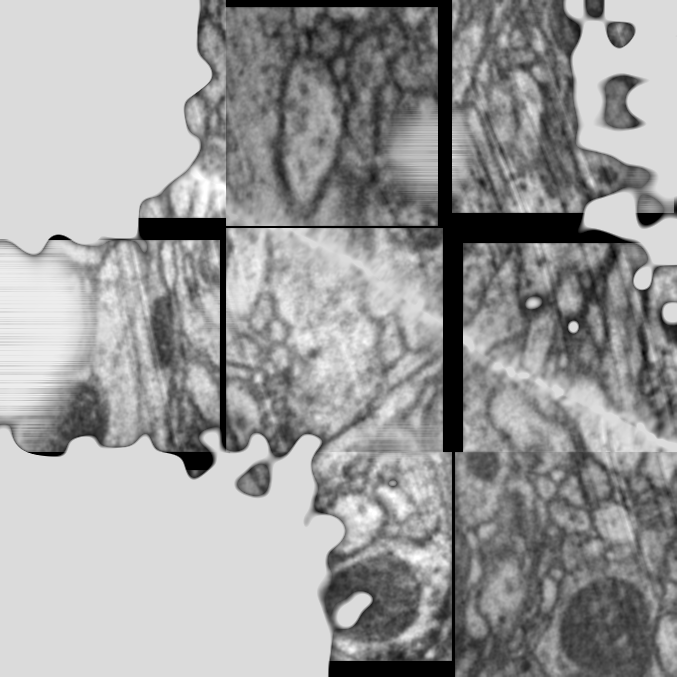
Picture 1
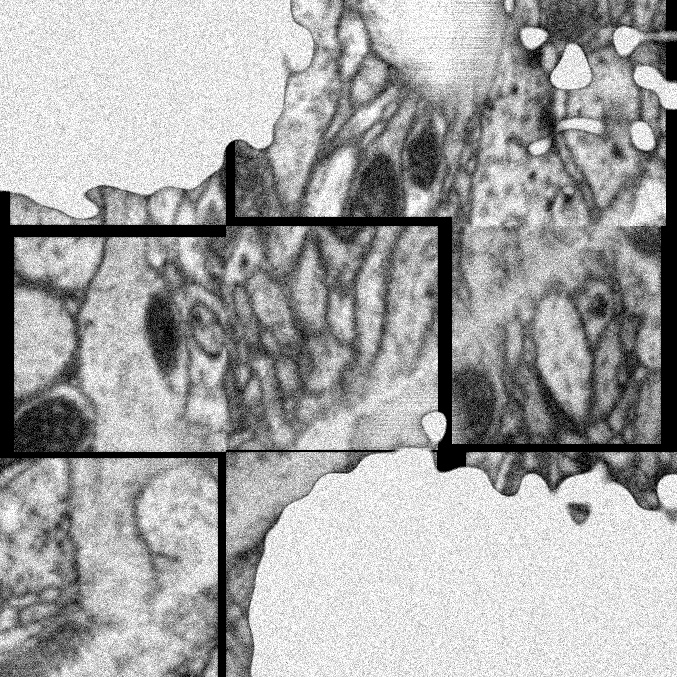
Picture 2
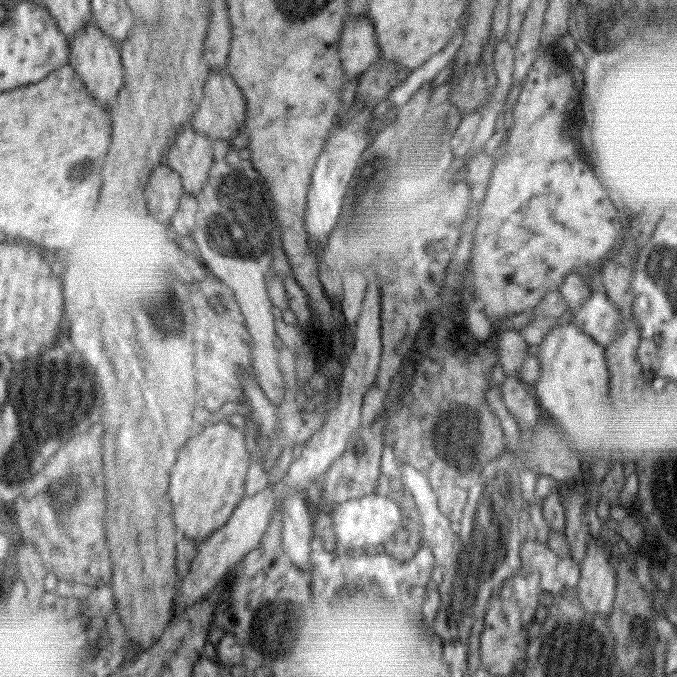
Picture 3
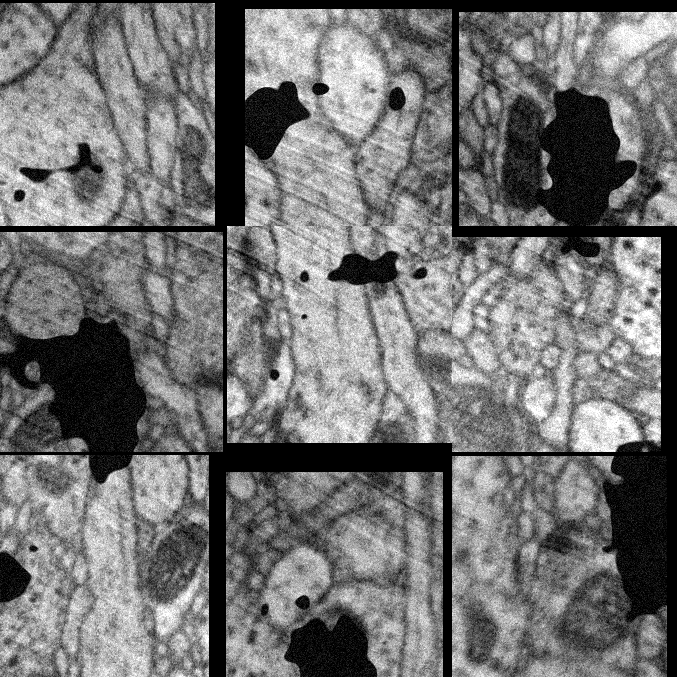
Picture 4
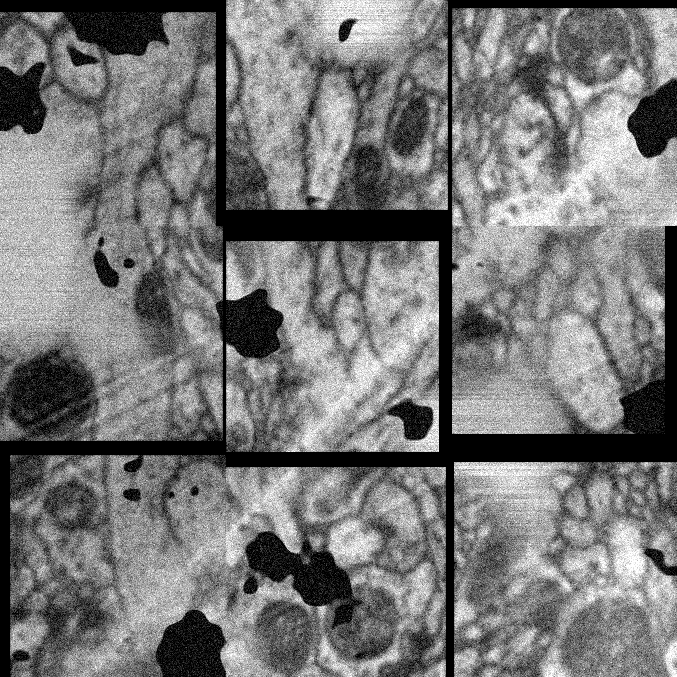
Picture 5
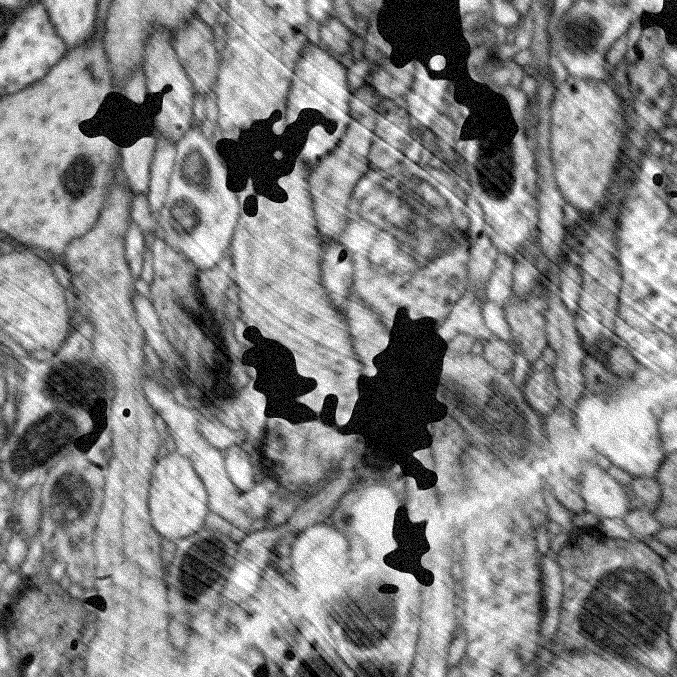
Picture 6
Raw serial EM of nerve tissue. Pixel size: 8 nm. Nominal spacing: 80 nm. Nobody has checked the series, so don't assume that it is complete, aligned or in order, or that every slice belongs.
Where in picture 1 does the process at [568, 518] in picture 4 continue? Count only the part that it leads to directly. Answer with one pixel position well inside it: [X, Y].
[617, 524]

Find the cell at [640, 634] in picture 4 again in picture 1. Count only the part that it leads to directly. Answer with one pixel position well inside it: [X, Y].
[672, 639]

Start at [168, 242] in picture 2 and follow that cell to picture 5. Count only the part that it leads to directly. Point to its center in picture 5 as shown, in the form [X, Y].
[157, 199]

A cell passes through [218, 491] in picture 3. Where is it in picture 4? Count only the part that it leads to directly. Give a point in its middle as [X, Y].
[159, 471]

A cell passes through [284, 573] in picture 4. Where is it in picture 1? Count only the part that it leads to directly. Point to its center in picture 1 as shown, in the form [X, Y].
[351, 521]

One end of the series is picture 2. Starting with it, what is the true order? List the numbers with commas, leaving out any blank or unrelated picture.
2, 3, 5, 1, 6, 4

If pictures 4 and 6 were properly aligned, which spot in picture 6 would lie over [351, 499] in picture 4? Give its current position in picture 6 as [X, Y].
[352, 481]

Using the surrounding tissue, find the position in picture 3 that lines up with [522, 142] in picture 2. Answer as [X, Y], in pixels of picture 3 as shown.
[552, 143]

